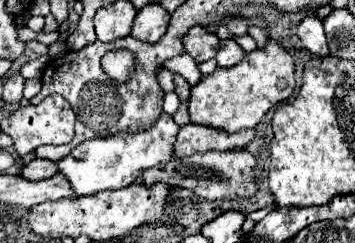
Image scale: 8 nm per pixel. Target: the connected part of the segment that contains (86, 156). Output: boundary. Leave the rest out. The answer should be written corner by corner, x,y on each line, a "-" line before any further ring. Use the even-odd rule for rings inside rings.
162,113
158,121
144,131
136,131
136,133
124,131
110,137
88,139
80,143
78,147
74,147
70,155
58,161
60,173
68,177
68,181
72,183
78,195
92,195
92,193
100,193
108,189
128,187
140,179
142,171
174,159
174,141
176,141
178,129
180,127
172,121
172,117

